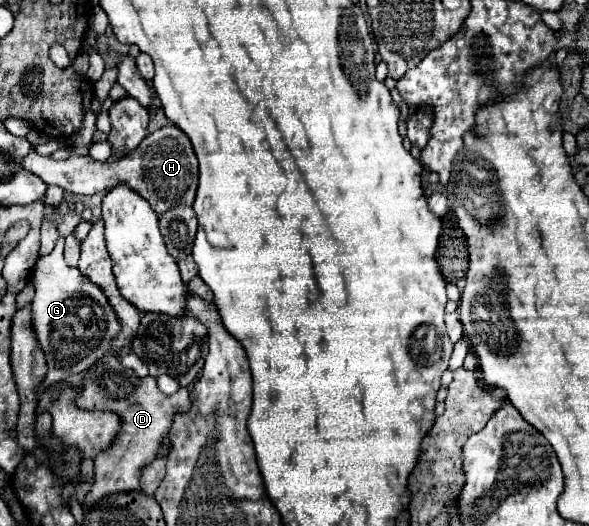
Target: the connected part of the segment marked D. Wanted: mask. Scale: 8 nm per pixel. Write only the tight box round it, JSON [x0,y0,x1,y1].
[76,354,190,510]

